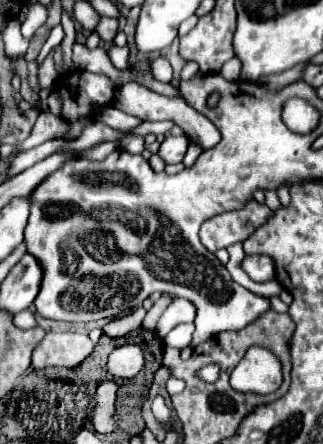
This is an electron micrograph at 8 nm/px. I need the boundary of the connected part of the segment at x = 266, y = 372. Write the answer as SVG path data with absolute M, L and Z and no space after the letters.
M252 346L244 356L244 370L234 370L230 384L238 392L270 394L282 384L280 362L272 352Z

